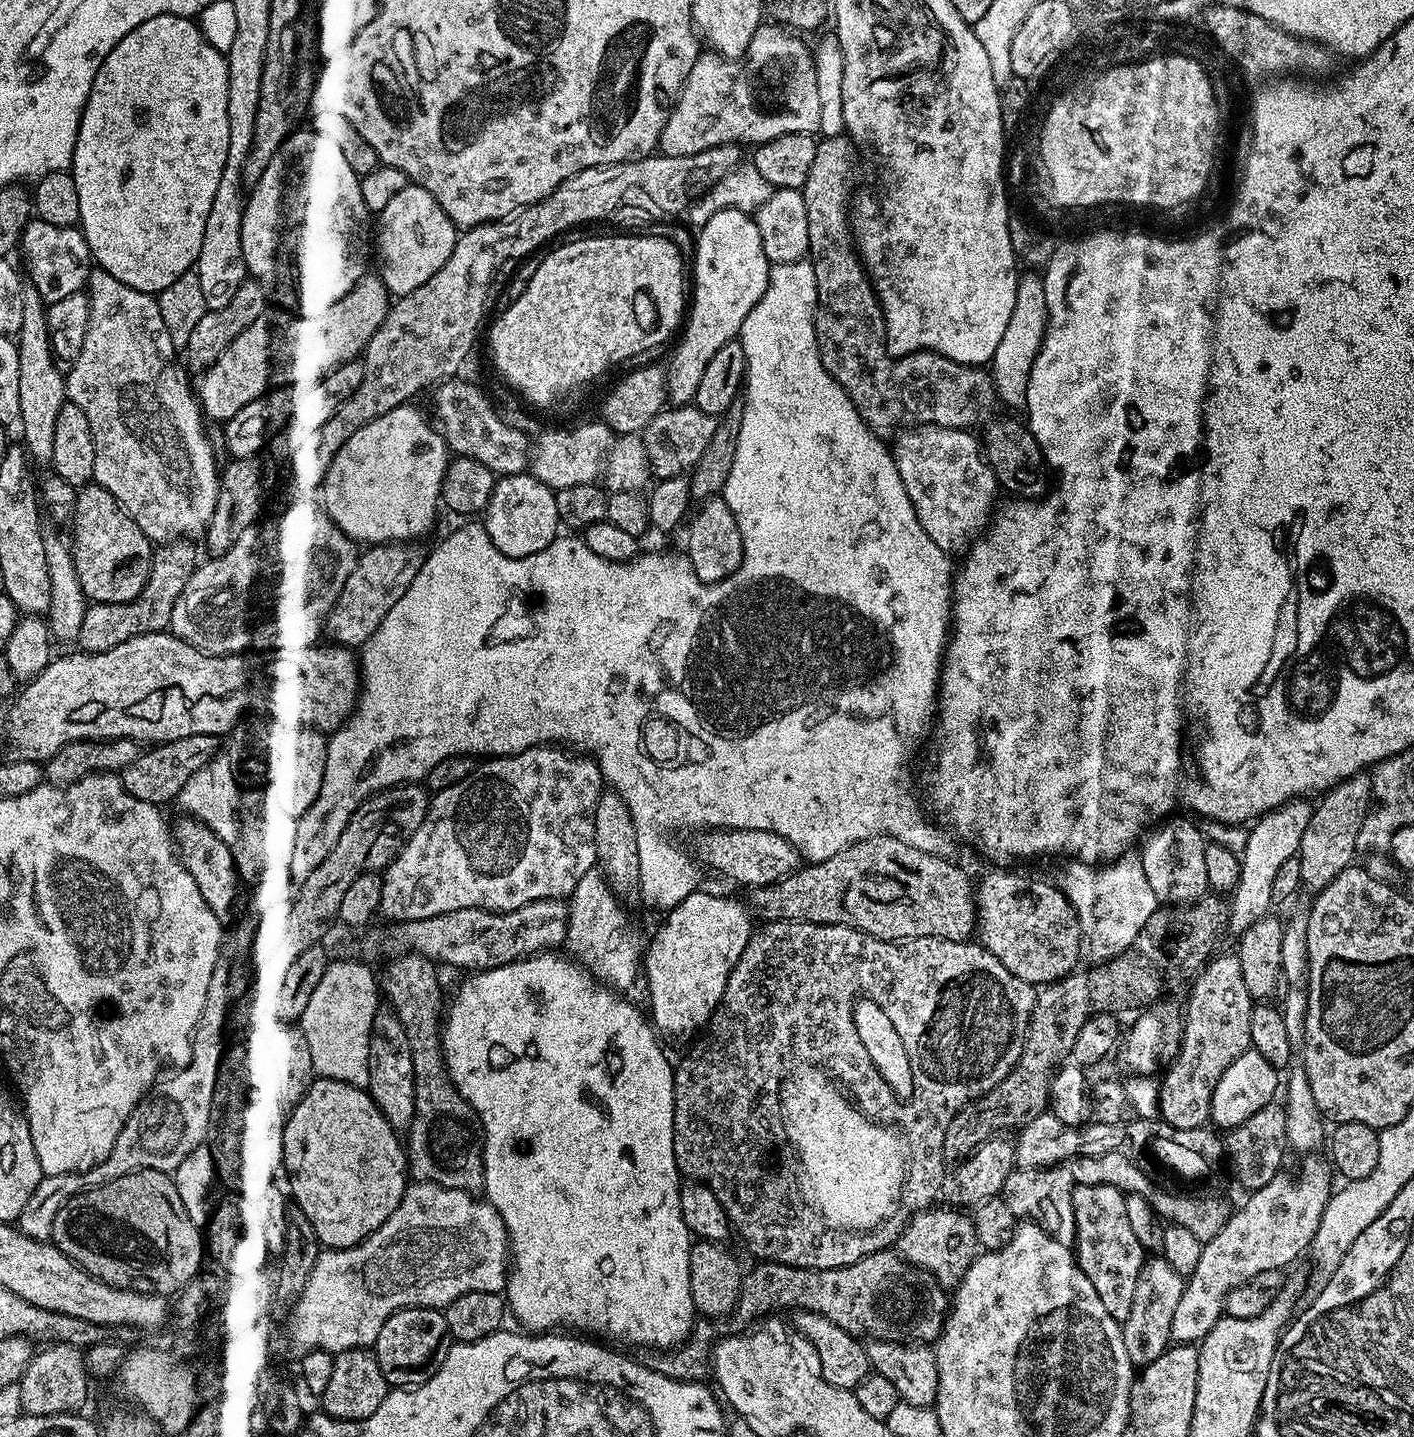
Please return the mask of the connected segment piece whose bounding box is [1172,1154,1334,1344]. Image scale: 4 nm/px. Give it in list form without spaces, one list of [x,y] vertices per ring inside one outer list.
[[[1308,1154],[1303,1157],[1304,1165],[1300,1168],[1300,1176],[1287,1176],[1287,1174],[1281,1174],[1270,1182],[1266,1182],[1266,1186],[1255,1189],[1251,1193],[1252,1196],[1236,1213],[1229,1215],[1223,1226],[1214,1234],[1214,1238],[1204,1244],[1204,1249],[1202,1250],[1202,1258],[1198,1258],[1198,1267],[1194,1270],[1192,1276],[1187,1277],[1184,1289],[1182,1290],[1182,1298],[1178,1298],[1178,1306],[1174,1310],[1174,1326],[1172,1327],[1172,1340],[1179,1342],[1181,1344],[1191,1344],[1193,1342],[1199,1342],[1203,1340],[1206,1334],[1210,1334],[1210,1330],[1213,1326],[1220,1321],[1220,1317],[1225,1315],[1224,1311],[1224,1300],[1230,1294],[1230,1290],[1234,1290],[1238,1286],[1242,1286],[1246,1282],[1250,1282],[1252,1278],[1258,1278],[1258,1274],[1266,1274],[1266,1270],[1284,1270],[1287,1269],[1287,1264],[1292,1264],[1300,1255],[1307,1253],[1312,1246],[1312,1239],[1314,1234],[1318,1234],[1318,1222],[1322,1222],[1322,1214],[1326,1210],[1328,1205],[1328,1200],[1331,1198],[1334,1191],[1334,1169],[1327,1159],[1320,1154]]]

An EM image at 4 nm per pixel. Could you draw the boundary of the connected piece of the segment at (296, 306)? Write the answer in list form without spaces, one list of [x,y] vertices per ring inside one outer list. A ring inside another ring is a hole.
[[[297,130],[286,138],[286,142],[282,142],[278,154],[274,154],[274,158],[270,158],[270,166],[266,166],[262,178],[258,178],[258,182],[251,185],[250,191],[247,193],[242,218],[242,258],[248,267],[248,276],[257,280],[265,293],[271,299],[273,296],[280,303],[277,305],[281,309],[306,318],[326,314],[326,310],[330,310],[330,306],[342,302],[342,298],[346,298],[346,294],[350,294],[352,287],[369,271],[368,255],[371,252],[373,255],[374,252],[374,228],[373,225],[372,228],[368,225],[368,219],[370,219],[370,213],[366,202],[362,202],[360,177],[354,174],[354,170],[350,170],[346,157],[342,154],[342,149],[331,138],[326,138],[322,134],[311,130]]]

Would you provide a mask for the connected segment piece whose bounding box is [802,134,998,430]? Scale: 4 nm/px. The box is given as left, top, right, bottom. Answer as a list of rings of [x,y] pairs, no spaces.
[[[841,134],[823,137],[817,143],[814,162],[810,165],[810,175],[806,177],[806,182],[802,189],[804,201],[806,202],[806,230],[810,230],[808,250],[812,265],[814,266],[814,282],[816,283],[816,341],[818,342],[818,350],[822,358],[822,366],[836,379],[837,384],[840,384],[846,390],[846,394],[852,399],[856,409],[860,411],[860,417],[873,430],[881,430],[880,428],[892,428],[891,430],[896,430],[901,426],[919,426],[922,424],[936,424],[939,428],[975,429],[975,424],[991,410],[992,403],[997,403],[998,400],[996,385],[993,383],[991,375],[983,367],[971,364],[959,364],[937,352],[912,352],[908,356],[891,356],[884,344],[884,337],[886,335],[884,330],[884,312],[880,308],[880,299],[876,296],[876,290],[872,287],[872,281],[868,279],[868,274],[864,270],[864,264],[860,261],[860,254],[856,250],[856,242],[852,239],[850,205],[853,203],[854,189],[857,187],[857,185],[855,186],[856,155],[858,155],[858,149],[848,139],[847,135]]]

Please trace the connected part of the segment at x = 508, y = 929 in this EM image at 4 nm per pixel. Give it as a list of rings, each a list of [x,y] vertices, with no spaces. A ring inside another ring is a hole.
[[[558,899],[530,902],[509,912],[467,908],[438,914],[434,918],[396,922],[391,927],[388,932],[389,953],[417,952],[419,956],[441,965],[483,970],[525,960],[537,952],[547,952],[563,945],[568,933],[568,906],[563,899]]]

